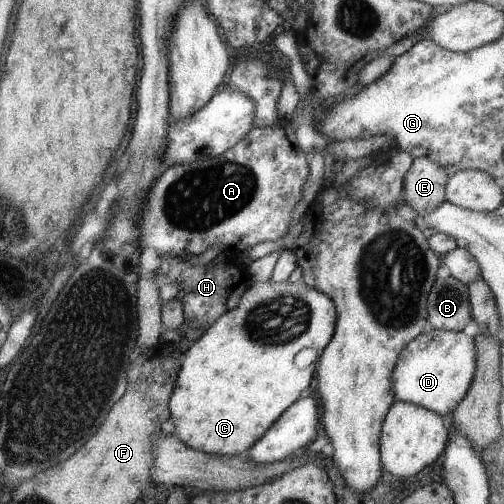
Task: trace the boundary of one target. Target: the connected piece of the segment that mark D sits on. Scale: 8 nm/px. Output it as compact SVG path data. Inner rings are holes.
M426 329L402 349L391 372L395 400L423 406L442 416L450 414L470 388L476 359L475 337L464 331Z

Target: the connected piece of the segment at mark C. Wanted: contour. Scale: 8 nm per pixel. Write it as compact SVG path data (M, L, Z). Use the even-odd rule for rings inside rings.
M270 279L267 282L253 282L246 292L241 297L241 300L236 308L225 312L218 320L215 320L211 325L205 327L203 335L195 340L194 344L181 356L181 365L177 374L175 387L172 396L169 398L169 409L171 412L172 422L175 424L174 435L176 435L184 444L196 450L215 454L236 456L246 454L264 433L278 420L279 416L291 405L296 402L300 396L307 392L308 387L312 384L314 371L317 369L317 362L322 354L322 351L328 346L335 329L337 319L337 310L329 296L323 292L318 292L315 288L310 288L303 280L295 283L284 281L274 282ZM302 350L312 350L314 352L314 360L306 366L299 368L294 363L294 356Z

